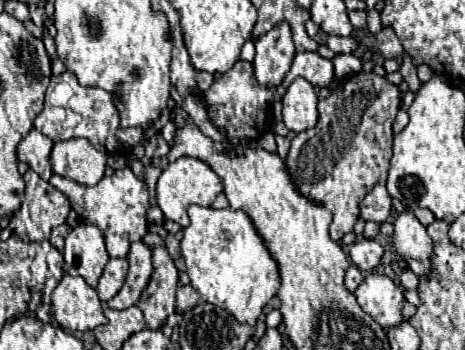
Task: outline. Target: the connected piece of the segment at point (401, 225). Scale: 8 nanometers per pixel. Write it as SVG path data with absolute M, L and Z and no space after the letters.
M404 210L396 216L392 244L394 244L394 250L398 252L398 256L408 262L408 268L416 276L430 274L432 238L428 236L426 228L418 222L418 218L410 210Z

